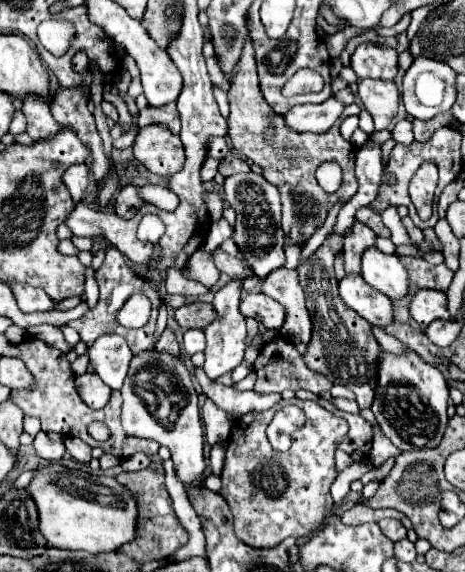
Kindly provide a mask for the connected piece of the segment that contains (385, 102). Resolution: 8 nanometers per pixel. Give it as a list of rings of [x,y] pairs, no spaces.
[[[362,78],[358,80],[358,94],[362,104],[372,114],[376,130],[384,130],[392,124],[398,114],[400,92],[392,80]]]

